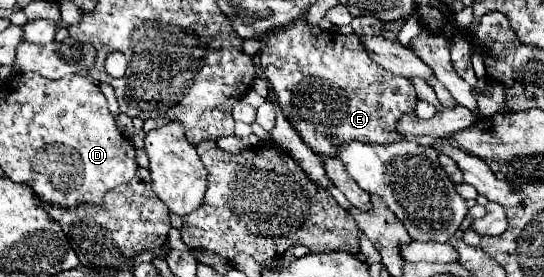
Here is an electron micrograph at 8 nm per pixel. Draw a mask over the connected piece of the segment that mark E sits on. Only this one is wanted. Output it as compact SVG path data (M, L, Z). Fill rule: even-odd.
M303 18L295 20L293 24L269 32L265 38L265 46L259 56L263 76L271 82L271 88L277 99L291 100L291 124L303 138L307 146L311 146L317 154L331 154L333 148L327 140L327 136L335 136L339 142L375 142L375 144L391 144L401 140L401 136L395 132L397 120L415 110L417 96L413 82L407 78L397 78L395 74L389 74L387 70L381 70L371 58L365 46L361 46L361 40L355 34L339 34L339 32L323 32L317 26L309 26Z

